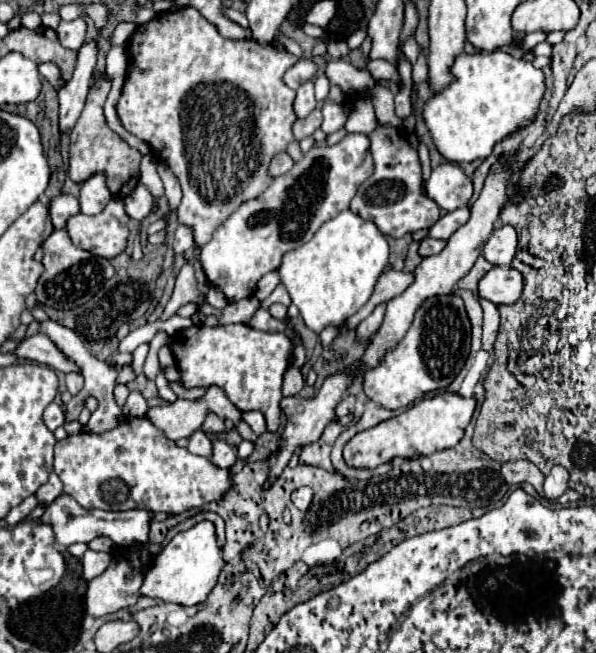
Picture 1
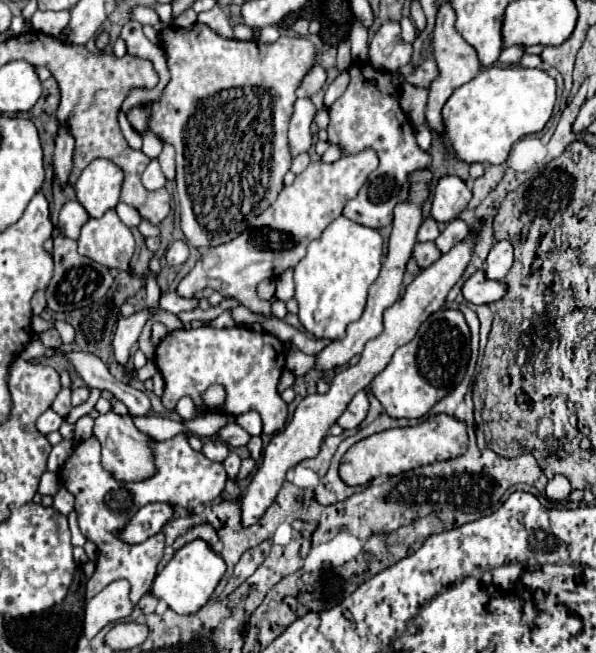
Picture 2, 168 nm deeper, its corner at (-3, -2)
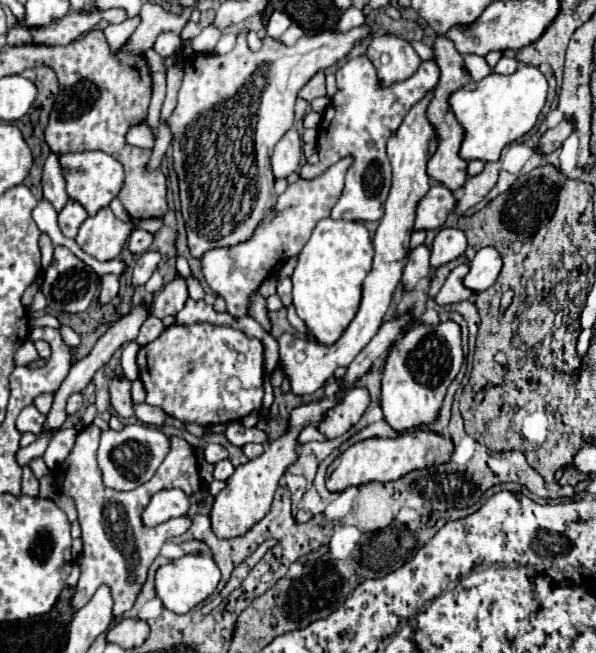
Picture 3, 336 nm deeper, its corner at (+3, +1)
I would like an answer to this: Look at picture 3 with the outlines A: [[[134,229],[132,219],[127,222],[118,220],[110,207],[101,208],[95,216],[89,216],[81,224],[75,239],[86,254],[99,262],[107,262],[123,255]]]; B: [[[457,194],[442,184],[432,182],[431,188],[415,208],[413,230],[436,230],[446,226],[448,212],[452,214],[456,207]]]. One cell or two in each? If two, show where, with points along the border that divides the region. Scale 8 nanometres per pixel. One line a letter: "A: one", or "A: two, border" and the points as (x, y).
A: one
B: one

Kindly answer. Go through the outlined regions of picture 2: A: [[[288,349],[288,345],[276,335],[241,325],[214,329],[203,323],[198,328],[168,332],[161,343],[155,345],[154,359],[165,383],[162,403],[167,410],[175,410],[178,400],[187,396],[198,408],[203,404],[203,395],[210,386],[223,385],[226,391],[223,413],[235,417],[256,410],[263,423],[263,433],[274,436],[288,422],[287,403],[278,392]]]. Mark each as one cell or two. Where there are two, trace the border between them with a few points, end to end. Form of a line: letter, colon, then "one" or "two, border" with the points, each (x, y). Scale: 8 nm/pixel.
A: one

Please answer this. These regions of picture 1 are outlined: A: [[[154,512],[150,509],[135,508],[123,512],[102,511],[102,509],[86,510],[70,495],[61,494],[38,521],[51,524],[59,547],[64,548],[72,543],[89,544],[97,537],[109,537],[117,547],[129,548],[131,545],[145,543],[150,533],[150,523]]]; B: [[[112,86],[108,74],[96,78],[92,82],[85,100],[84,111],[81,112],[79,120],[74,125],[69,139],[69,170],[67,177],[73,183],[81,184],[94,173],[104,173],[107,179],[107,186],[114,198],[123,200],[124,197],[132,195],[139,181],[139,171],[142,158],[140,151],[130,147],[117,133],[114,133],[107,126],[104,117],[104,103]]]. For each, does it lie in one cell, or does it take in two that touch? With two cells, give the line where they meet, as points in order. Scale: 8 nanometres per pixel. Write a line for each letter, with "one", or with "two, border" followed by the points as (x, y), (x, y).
A: one
B: one

